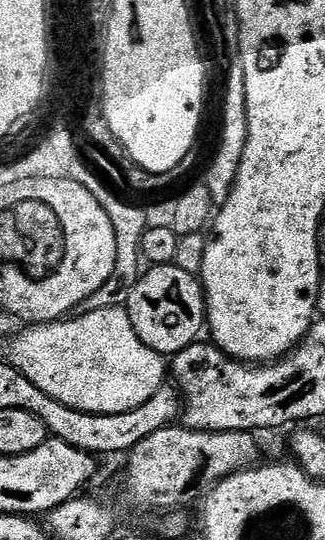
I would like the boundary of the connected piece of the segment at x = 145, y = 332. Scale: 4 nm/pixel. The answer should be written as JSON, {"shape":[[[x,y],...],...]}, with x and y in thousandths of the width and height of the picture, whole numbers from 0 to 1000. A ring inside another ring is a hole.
{"shape":[[[557,489],[449,498],[415,526],[415,541],[403,541],[391,572],[428,630],[498,659],[545,656],[609,631],[637,604],[631,541],[609,509],[578,507]]]}

